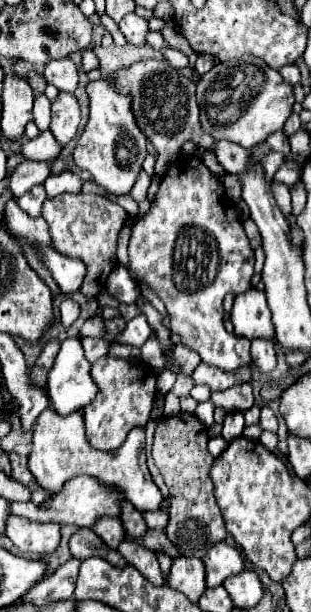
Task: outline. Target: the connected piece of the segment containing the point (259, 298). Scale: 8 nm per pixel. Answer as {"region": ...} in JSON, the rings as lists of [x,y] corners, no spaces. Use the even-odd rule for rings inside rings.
{"region":[[[249,289],[239,295],[233,303],[233,325],[235,333],[247,339],[269,339],[273,341],[273,321],[269,317],[269,307],[265,301],[265,293],[257,289]]]}

